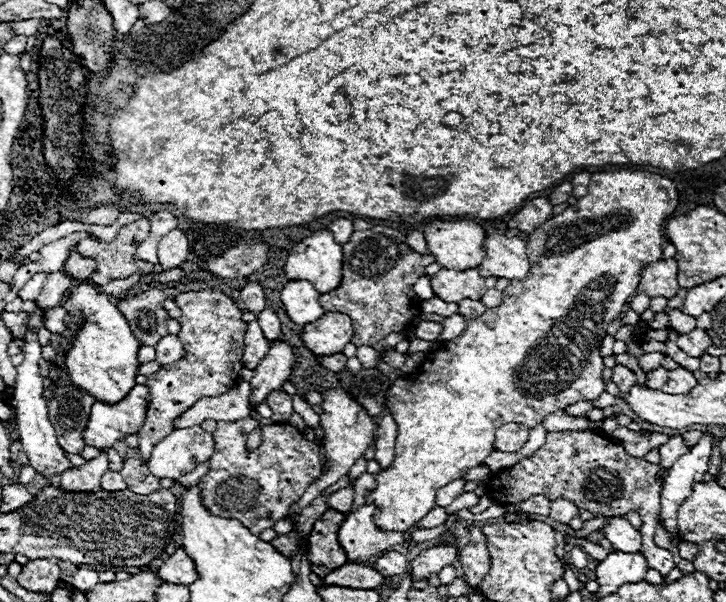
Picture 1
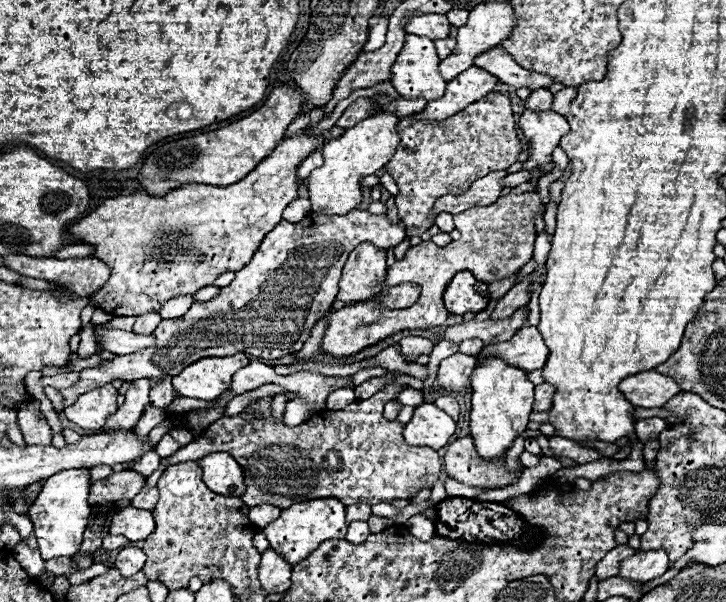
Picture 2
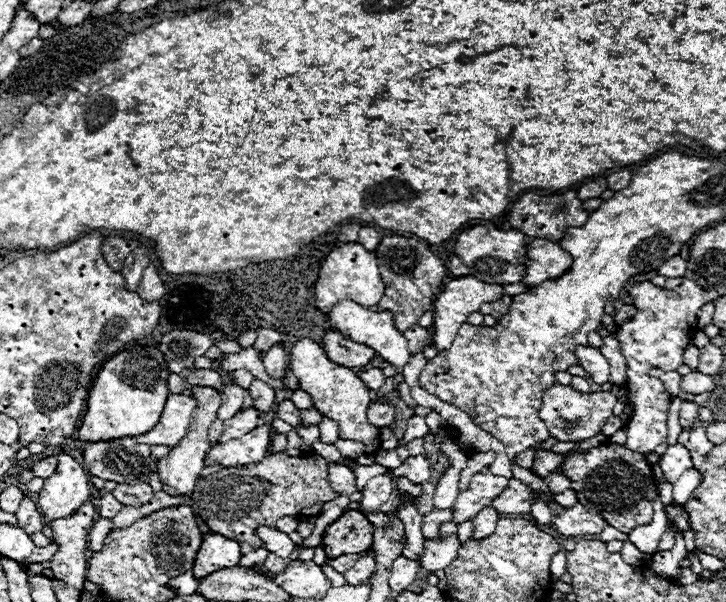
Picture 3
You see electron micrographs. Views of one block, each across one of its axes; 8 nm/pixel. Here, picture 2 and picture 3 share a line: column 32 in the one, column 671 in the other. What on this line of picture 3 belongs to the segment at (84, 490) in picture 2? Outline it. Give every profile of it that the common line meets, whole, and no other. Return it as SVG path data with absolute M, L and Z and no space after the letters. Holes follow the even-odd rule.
M672 502L670 506L664 508L664 514L666 514L668 522L672 522L682 534L686 534L686 530L690 528L690 516L688 516L688 512L686 512L686 508L682 504Z

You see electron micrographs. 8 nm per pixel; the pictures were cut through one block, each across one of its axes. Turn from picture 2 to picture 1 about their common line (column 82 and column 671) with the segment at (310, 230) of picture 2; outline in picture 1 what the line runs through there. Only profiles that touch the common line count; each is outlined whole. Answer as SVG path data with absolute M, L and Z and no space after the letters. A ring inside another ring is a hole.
M678 366L676 370L670 370L668 372L668 382L664 384L664 392L668 394L684 394L684 392L690 392L694 386L696 386L696 378L690 370Z

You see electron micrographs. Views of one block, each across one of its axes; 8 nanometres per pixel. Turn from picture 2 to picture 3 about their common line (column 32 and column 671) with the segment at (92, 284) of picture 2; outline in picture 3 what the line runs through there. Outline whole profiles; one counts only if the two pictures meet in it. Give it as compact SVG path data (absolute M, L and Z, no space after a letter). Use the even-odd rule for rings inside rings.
M674 256L672 260L666 260L660 268L658 274L666 276L666 278L682 278L686 272L686 260L680 256Z

